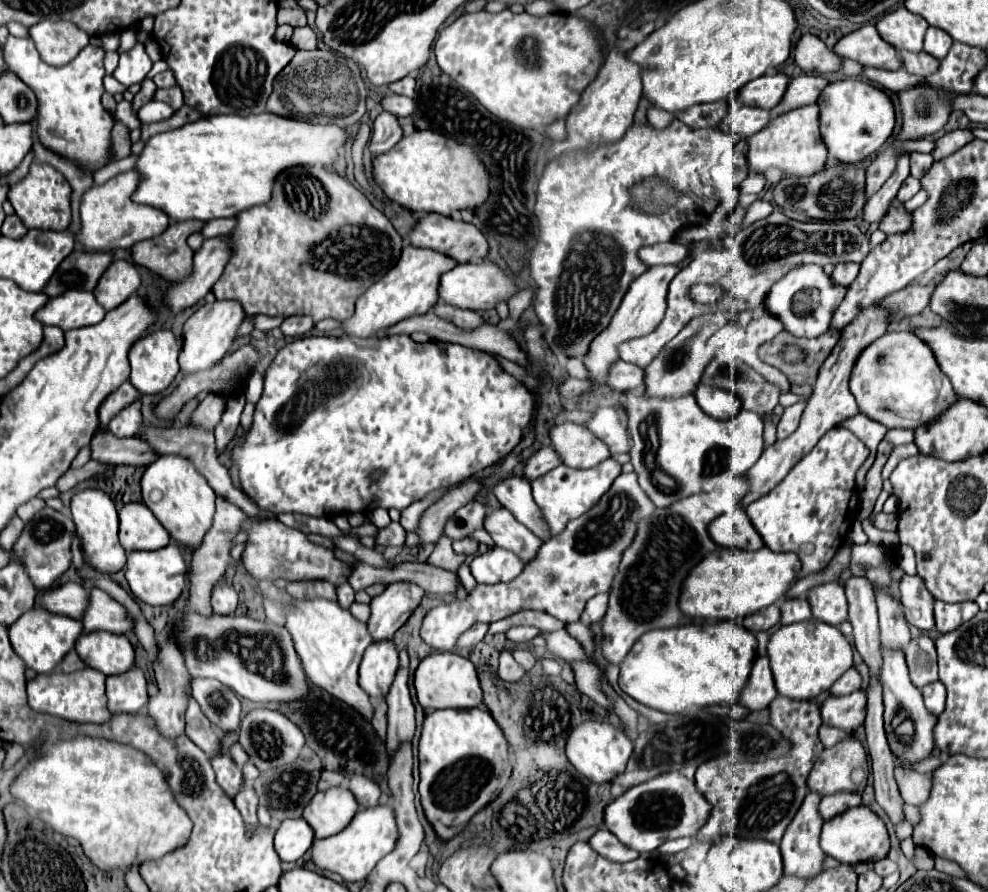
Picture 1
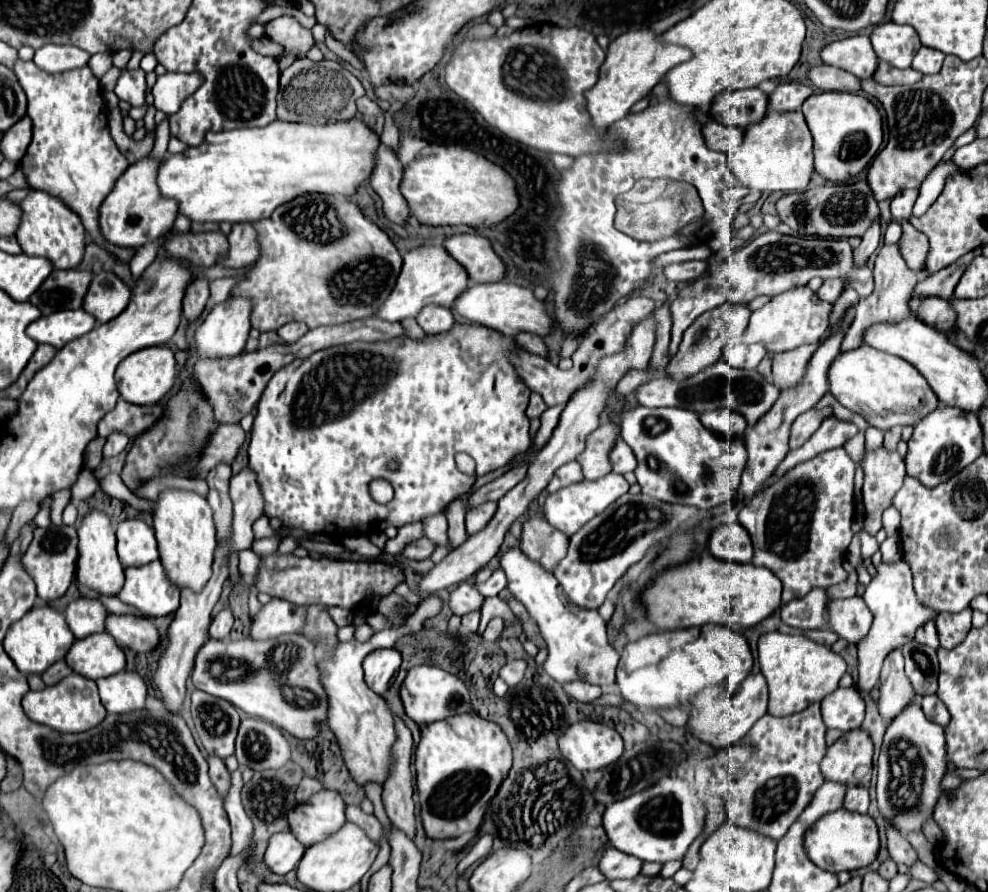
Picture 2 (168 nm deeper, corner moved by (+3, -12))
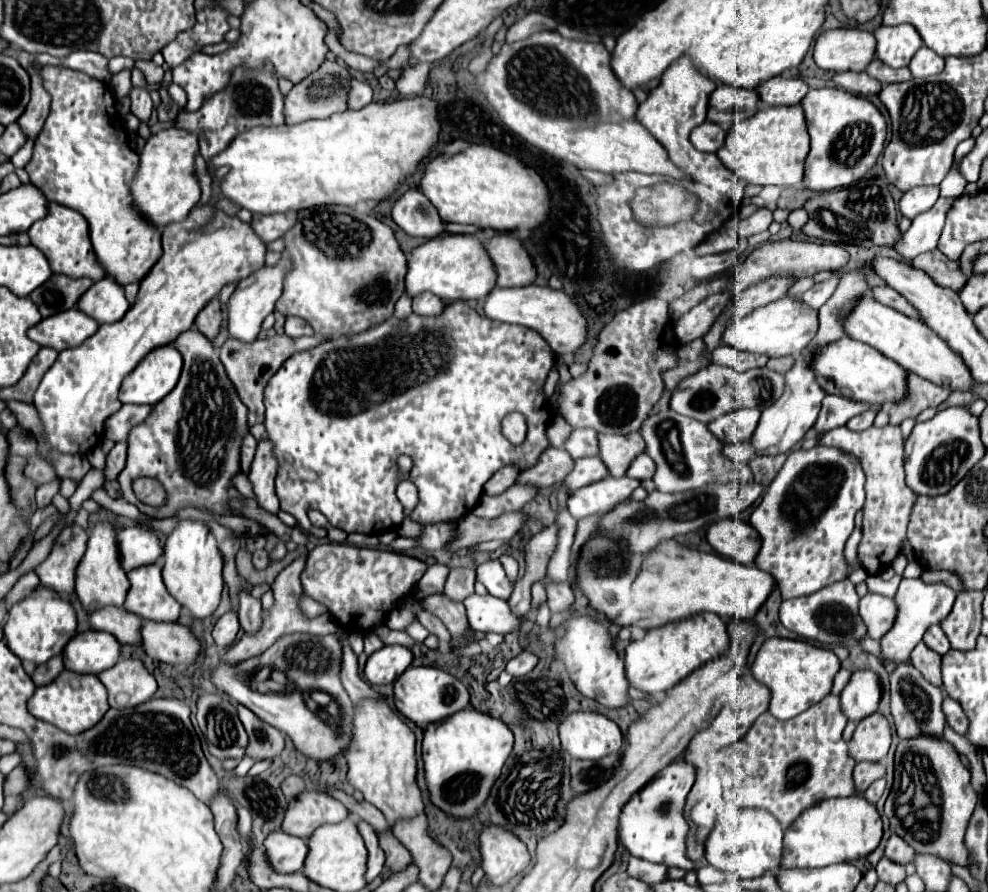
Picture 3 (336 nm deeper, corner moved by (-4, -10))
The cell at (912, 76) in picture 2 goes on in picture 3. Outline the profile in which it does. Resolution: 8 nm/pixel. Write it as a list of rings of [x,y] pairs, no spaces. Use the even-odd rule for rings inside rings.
[[[876,58],[870,62],[870,66],[866,66],[866,70],[864,70],[864,72],[866,72],[868,76],[872,76],[872,78],[880,80],[882,84],[906,82],[906,80],[910,80],[910,78],[912,78],[908,68],[898,68],[898,70],[894,70],[894,68],[890,68],[890,66],[886,66],[886,64],[878,62]]]

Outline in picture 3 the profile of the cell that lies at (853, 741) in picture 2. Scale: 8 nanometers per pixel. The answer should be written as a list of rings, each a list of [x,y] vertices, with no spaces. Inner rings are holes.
[[[874,712],[858,722],[858,728],[852,740],[848,742],[848,748],[850,748],[850,756],[856,762],[862,760],[878,762],[888,754],[890,742],[892,742],[892,730],[888,718],[882,716],[880,712]]]

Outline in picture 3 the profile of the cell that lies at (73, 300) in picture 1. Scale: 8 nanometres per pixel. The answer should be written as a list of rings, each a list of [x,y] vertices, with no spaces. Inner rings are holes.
[[[70,308],[62,314],[54,314],[28,330],[28,338],[40,346],[54,348],[62,352],[66,348],[80,346],[98,330],[98,322],[80,312],[78,308]]]

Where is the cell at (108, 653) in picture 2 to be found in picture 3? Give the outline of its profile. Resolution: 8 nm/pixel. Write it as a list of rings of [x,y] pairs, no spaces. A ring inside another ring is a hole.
[[[102,630],[76,632],[62,652],[64,668],[78,674],[100,674],[120,660],[120,644]]]

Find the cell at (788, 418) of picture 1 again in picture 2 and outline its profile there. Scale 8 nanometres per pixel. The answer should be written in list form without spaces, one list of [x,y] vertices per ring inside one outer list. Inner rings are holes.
[[[823,408],[823,410],[809,410],[809,412],[803,412],[801,416],[797,416],[795,422],[791,424],[789,448],[791,450],[799,448],[815,432],[815,428],[821,424],[821,418],[829,416],[829,414],[831,414],[831,408]]]

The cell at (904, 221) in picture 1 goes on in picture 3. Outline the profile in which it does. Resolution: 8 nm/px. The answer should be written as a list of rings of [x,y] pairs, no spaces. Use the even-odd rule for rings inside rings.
[[[938,248],[916,256],[912,264],[916,268],[924,270],[938,286],[952,288],[954,292],[960,292],[964,288],[964,284],[968,282],[968,276],[962,272],[960,262],[946,258]]]

